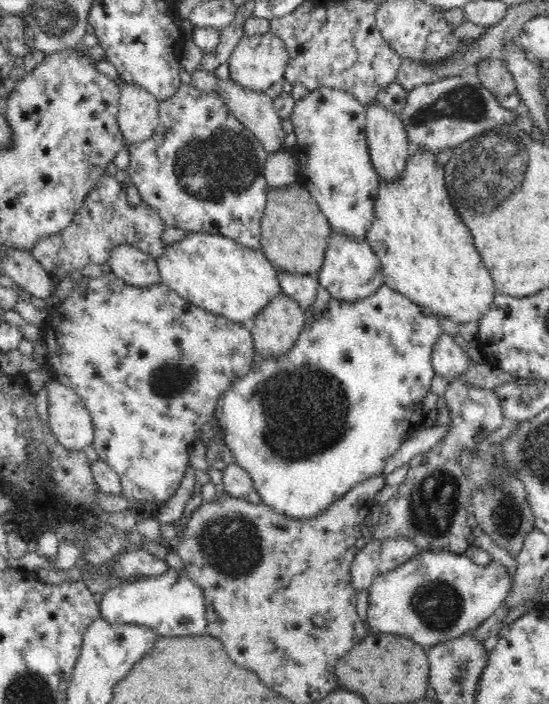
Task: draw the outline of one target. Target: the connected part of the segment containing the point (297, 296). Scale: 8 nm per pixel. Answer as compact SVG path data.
M278 272L278 280L282 292L286 296L292 297L302 307L302 310L312 309L316 302L316 294L318 294L318 277Z

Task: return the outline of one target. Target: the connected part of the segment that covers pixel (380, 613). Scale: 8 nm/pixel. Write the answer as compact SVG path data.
M427 550L417 552L409 561L403 562L397 569L379 574L369 586L367 622L369 633L388 633L410 638L424 650L433 645L448 642L466 632L473 631L486 619L504 606L505 598L512 588L512 579L506 567L498 561L482 566L474 563L465 554L448 550Z

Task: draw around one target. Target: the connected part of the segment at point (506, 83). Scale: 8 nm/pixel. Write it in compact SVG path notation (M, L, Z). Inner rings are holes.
M486 58L480 61L477 64L477 76L496 98L504 99L517 90L515 78L502 58Z

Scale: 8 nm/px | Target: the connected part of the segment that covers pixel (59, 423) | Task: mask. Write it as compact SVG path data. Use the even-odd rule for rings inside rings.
M52 380L45 387L48 390L49 403L47 425L51 428L59 444L64 448L76 450L77 452L81 452L84 446L92 445L94 425L82 398L79 398L70 387L64 386L56 380Z

